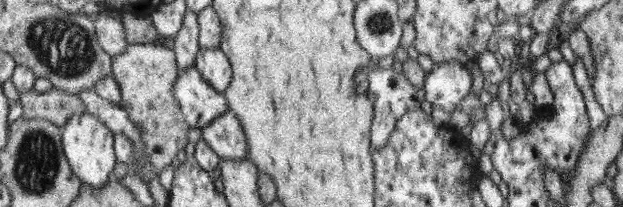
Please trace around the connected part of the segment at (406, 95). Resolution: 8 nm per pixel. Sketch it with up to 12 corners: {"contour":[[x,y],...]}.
{"contour":[[371,68],[372,145],[383,148],[425,90],[403,73]]}

